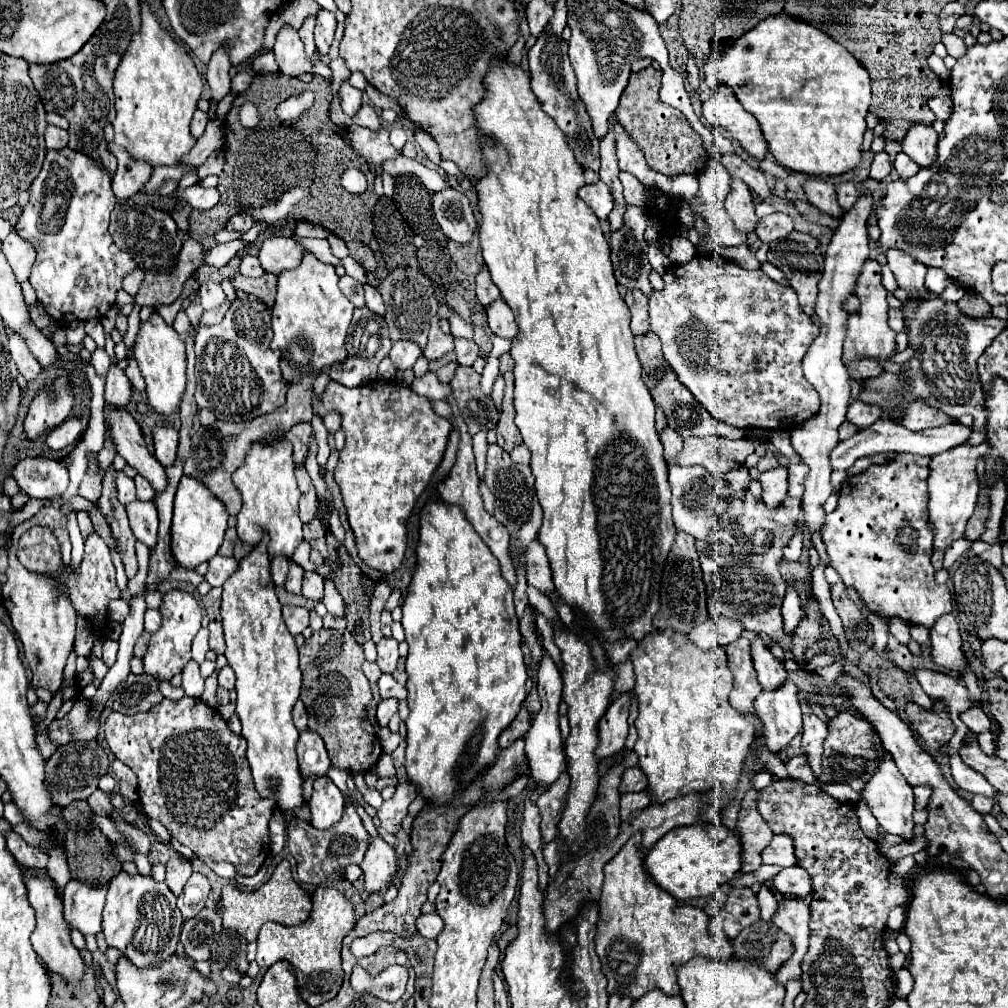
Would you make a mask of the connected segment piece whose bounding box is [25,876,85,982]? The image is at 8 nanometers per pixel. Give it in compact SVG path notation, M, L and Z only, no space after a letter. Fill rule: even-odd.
M25 876L25 886L27 886L27 896L31 906L35 908L37 914L37 928L31 934L31 944L43 964L57 976L61 976L65 982L81 982L85 976L85 960L81 952L73 946L71 942L71 928L65 926L63 920L63 902L57 898L55 886L47 880Z

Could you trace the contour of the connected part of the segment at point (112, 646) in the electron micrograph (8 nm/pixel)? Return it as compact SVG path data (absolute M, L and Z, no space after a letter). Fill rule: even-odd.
M107 638L107 640L103 642L103 662L105 662L107 666L111 666L111 664L115 662L117 648L119 648L119 642L117 642L117 640L111 640L111 638Z

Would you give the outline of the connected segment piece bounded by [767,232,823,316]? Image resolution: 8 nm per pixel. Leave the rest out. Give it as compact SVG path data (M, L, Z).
M791 232L781 240L775 240L769 244L769 254L767 254L769 262L773 266L777 266L785 278L789 280L789 284L793 286L793 290L799 296L799 304L801 310L811 316L813 314L813 306L815 306L815 298L817 298L817 284L823 278L823 254L821 254L821 244L817 238L813 238L811 234L803 234L803 232Z

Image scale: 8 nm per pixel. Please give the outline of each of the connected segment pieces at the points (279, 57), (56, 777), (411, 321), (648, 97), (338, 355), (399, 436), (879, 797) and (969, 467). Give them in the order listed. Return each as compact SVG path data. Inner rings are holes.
M283 26L277 32L273 54L275 54L275 60L277 60L279 68L281 68L281 72L287 74L287 76L299 76L303 72L311 72L311 74L317 74L317 76L321 76L325 80L331 80L329 66L323 64L323 62L313 64L311 58L305 56L299 32L295 28L291 28L291 26Z
M73 742L59 746L57 752L45 762L45 786L55 804L69 804L77 798L89 798L89 794L97 788L99 778L107 772L109 760L97 742Z
M395 268L389 272L389 276L381 282L379 292L385 300L387 316L385 322L389 326L391 340L415 340L421 350L425 349L429 322L437 314L437 300L433 284L427 276L423 276L419 270L413 268ZM423 343L423 344L422 344Z
M653 66L633 72L629 78L629 86L621 96L619 108L615 110L617 122L625 128L625 132L635 140L641 152L647 158L651 170L659 174L693 174L699 176L705 172L709 164L709 152L705 150L701 136L691 128L685 114L659 98L661 88L661 70Z
M307 252L295 270L281 272L277 298L271 308L273 340L271 348L281 350L281 372L287 384L301 380L305 374L323 372L335 362L347 358L345 336L351 324L353 304L337 286L339 276L331 264L319 262Z
M331 380L321 396L313 394L313 412L321 418L329 412L341 414L345 448L335 468L335 480L341 486L343 504L347 508L349 524L355 532L359 556L367 566L391 574L401 566L401 560L407 550L407 520L411 516L411 510L443 460L451 434L451 422L443 416L437 416L425 396L415 394L409 386L401 386L393 380L371 382L355 388L347 388Z
M881 742L877 746L877 754L879 754L879 768L871 776L871 780L865 784L865 788L861 792L861 800L871 808L873 816L879 820L879 824L885 832L901 834L909 840L911 834L913 834L913 820L911 820L911 814L913 814L913 788L899 774L891 752L885 750L885 746Z
M983 442L979 446L955 446L943 454L937 454L931 458L931 474L929 474L929 526L933 530L933 548L945 550L955 540L965 536L965 526L969 518L975 512L977 492L979 492L979 480L975 474L977 458L991 452L991 444Z

